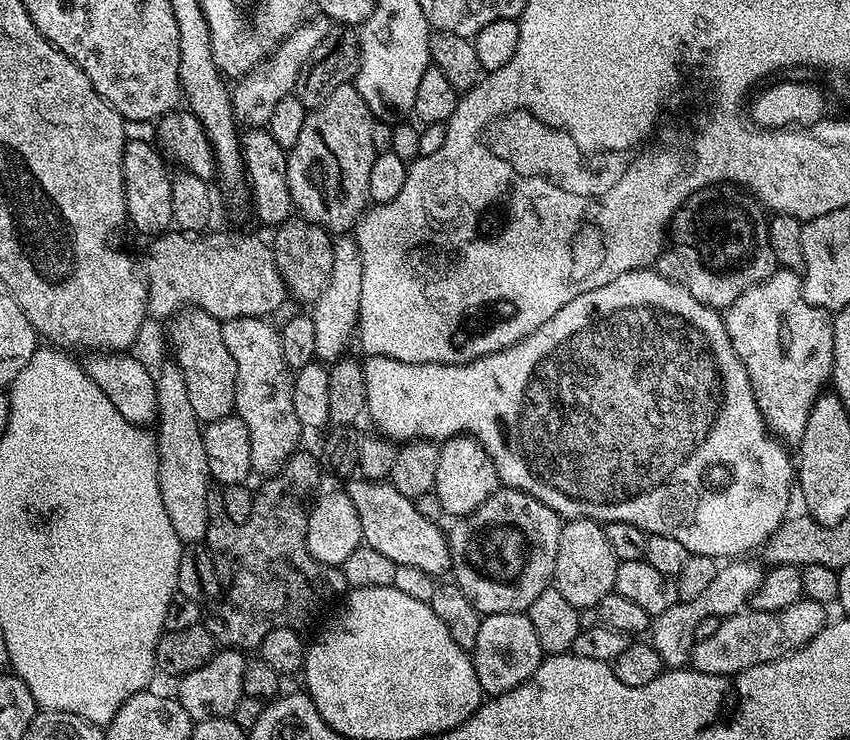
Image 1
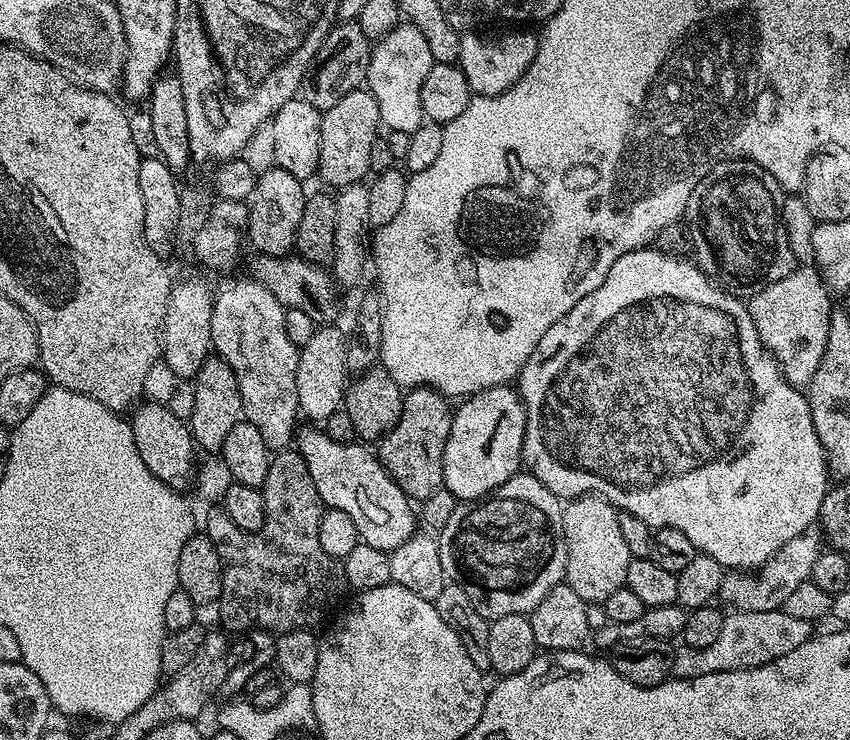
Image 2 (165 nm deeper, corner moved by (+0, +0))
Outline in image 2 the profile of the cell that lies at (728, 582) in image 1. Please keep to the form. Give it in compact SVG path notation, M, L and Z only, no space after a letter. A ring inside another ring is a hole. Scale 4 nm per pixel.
M816 530L790 538L790 542L783 544L765 564L761 564L755 574L748 570L729 571L720 586L722 600L729 604L729 609L738 612L775 612L783 609L787 595L811 577L814 562L818 562L818 554L825 548L825 537Z

